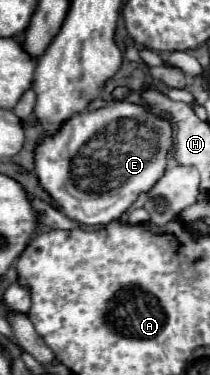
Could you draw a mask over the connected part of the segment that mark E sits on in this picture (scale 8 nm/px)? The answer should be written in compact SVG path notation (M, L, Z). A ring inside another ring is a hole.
M115 102L95 112L75 114L63 124L57 136L41 138L35 156L35 176L41 188L57 202L61 212L83 226L105 226L121 218L141 192L149 192L163 176L167 156L173 146L173 128L169 120L145 110L139 104Z

